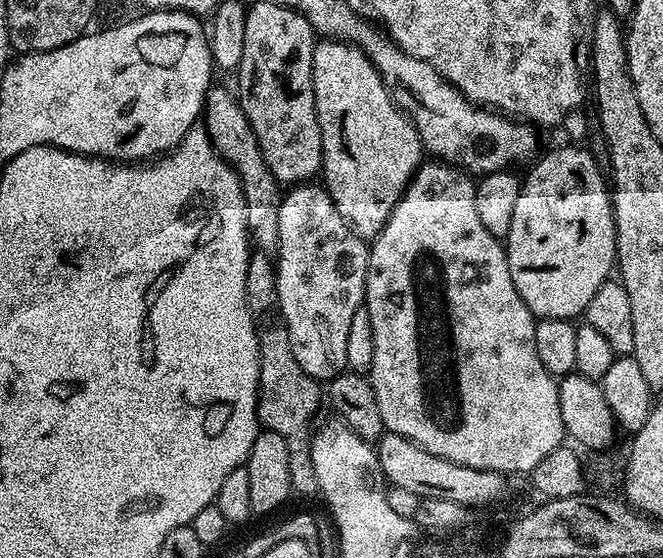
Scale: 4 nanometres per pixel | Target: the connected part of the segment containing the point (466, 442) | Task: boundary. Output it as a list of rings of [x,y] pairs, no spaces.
[[[443,162],[421,163],[416,169],[416,175],[408,183],[407,190],[394,206],[386,226],[371,241],[363,303],[363,307],[370,310],[370,326],[374,326],[374,362],[370,379],[387,431],[398,434],[404,440],[412,440],[419,448],[425,448],[430,454],[446,458],[458,466],[505,474],[530,474],[534,466],[542,462],[542,458],[549,456],[566,440],[562,410],[558,410],[558,380],[549,374],[546,366],[542,366],[542,358],[538,358],[538,350],[534,347],[536,320],[526,302],[522,302],[518,290],[514,290],[505,245],[494,234],[490,234],[490,230],[486,230],[486,226],[482,226],[482,221],[478,219],[478,209],[474,206],[475,193],[476,186],[469,173]]]

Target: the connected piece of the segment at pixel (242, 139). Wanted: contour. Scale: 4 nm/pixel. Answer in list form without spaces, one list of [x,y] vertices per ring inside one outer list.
[[[219,86],[209,88],[208,97],[204,99],[202,127],[215,146],[216,152],[232,166],[236,171],[236,177],[240,179],[251,243],[259,251],[269,254],[279,253],[278,210],[282,199],[282,186],[274,178],[274,174],[270,174],[270,166],[266,166],[266,158],[262,158],[258,138],[242,110],[239,99]]]

